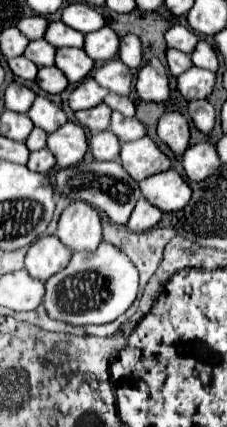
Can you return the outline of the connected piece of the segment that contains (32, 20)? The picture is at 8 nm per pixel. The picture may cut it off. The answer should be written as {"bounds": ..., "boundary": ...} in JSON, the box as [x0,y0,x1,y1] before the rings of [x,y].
{"bounds":[16,16,48,42],"boundary":[[[30,16],[30,18],[22,18],[16,28],[32,42],[32,40],[40,40],[44,36],[44,30],[48,26],[48,20],[46,18],[36,18],[36,16]]]}

